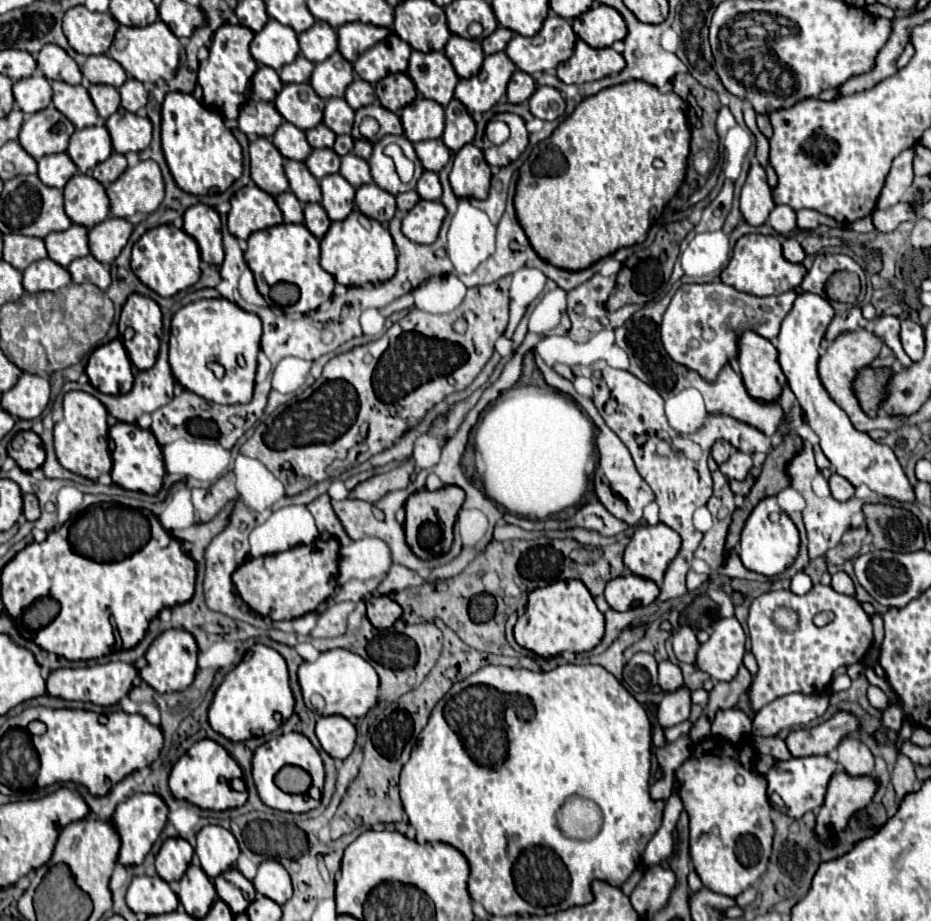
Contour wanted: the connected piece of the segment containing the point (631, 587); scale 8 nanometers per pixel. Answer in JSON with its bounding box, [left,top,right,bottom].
[605,573,659,611]

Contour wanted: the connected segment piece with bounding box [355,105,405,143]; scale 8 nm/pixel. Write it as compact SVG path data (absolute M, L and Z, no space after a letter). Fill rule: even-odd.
M367 105L367 107L361 107L361 109L355 111L355 123L357 125L365 117L373 117L379 123L379 133L371 139L371 143L377 143L385 135L403 135L405 133L403 125L401 125L401 119L393 111L381 107L381 105Z

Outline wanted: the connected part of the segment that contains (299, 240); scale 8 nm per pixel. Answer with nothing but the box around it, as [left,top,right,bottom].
[245,223,335,313]

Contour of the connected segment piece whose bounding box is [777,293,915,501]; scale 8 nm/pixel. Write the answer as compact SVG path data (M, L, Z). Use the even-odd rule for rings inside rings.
M801 293L797 297L793 309L783 319L781 333L777 337L779 363L787 377L787 383L795 393L801 409L805 411L809 427L817 433L825 457L831 461L831 465L841 477L845 477L853 487L867 485L877 495L885 495L897 501L913 501L915 499L913 487L907 481L907 475L899 465L895 453L887 445L873 441L867 433L857 431L851 425L847 413L829 397L829 393L821 385L821 379L817 375L819 345L821 339L825 337L831 319L833 319L833 307L829 305L827 299L813 293Z

